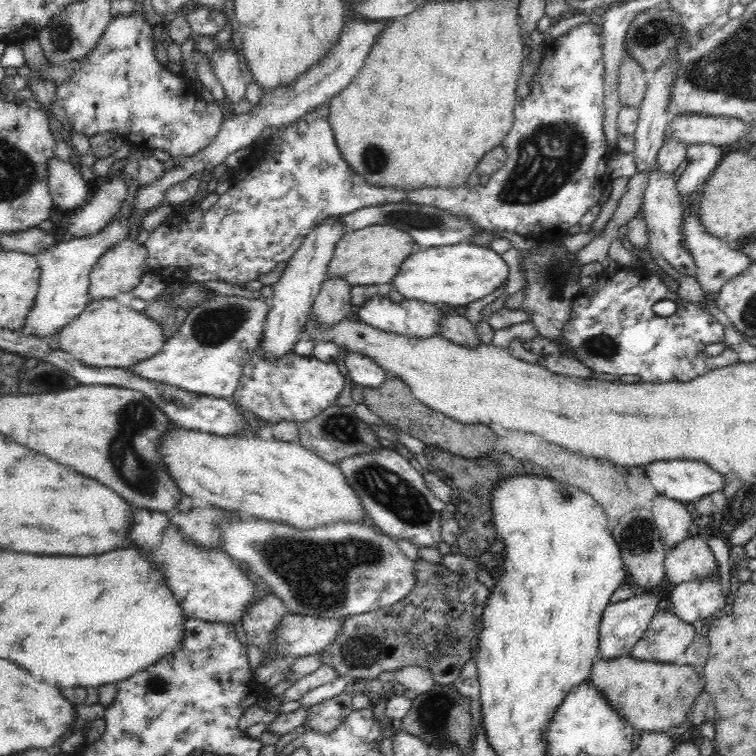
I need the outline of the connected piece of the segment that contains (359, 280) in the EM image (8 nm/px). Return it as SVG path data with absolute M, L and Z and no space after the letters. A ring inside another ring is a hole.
M372 225L362 230L346 231L334 244L332 258L326 266L324 280L340 277L350 288L390 283L408 254L416 249L408 233L388 225Z

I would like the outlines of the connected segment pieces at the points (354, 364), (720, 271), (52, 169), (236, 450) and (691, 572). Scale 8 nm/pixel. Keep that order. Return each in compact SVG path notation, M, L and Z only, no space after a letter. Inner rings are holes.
M348 353L343 362L352 377L353 384L358 384L361 388L378 388L389 378L382 366L378 366L372 359L360 353Z
M692 208L683 209L684 222L683 232L685 232L685 247L691 252L692 258L697 266L697 281L704 289L706 296L715 295L729 280L735 279L748 270L752 264L751 258L743 251L732 248L727 242L722 242L712 236L700 225L698 213Z
M53 155L46 170L48 188L58 211L70 212L86 200L91 183L71 162Z
M176 428L170 436L164 438L160 454L164 456L166 468L180 491L198 503L212 505L229 512L240 512L270 522L284 522L296 526L298 530L302 528L310 530L332 522L358 522L371 525L371 518L367 516L356 490L348 486L339 467L304 448L300 442L282 442L271 436L254 439L230 435L224 438L220 435L212 436L200 431L190 432L184 428Z
M694 531L665 554L665 567L667 579L676 585L719 576L712 549L705 538Z

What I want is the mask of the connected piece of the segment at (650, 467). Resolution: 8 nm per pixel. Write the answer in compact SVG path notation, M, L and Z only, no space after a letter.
M676 459L673 461L656 461L643 465L644 476L656 489L658 496L674 499L689 507L693 507L700 498L713 493L718 493L724 489L723 475L714 471L712 467L704 462Z

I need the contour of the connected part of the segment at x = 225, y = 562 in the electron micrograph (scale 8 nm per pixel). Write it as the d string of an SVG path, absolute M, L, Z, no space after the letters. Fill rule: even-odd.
M134 508L127 540L124 546L137 542L148 556L151 554L155 564L159 564L166 584L187 619L237 626L243 622L246 611L259 599L258 589L242 565L223 549L206 549L188 543L168 521L165 513Z

